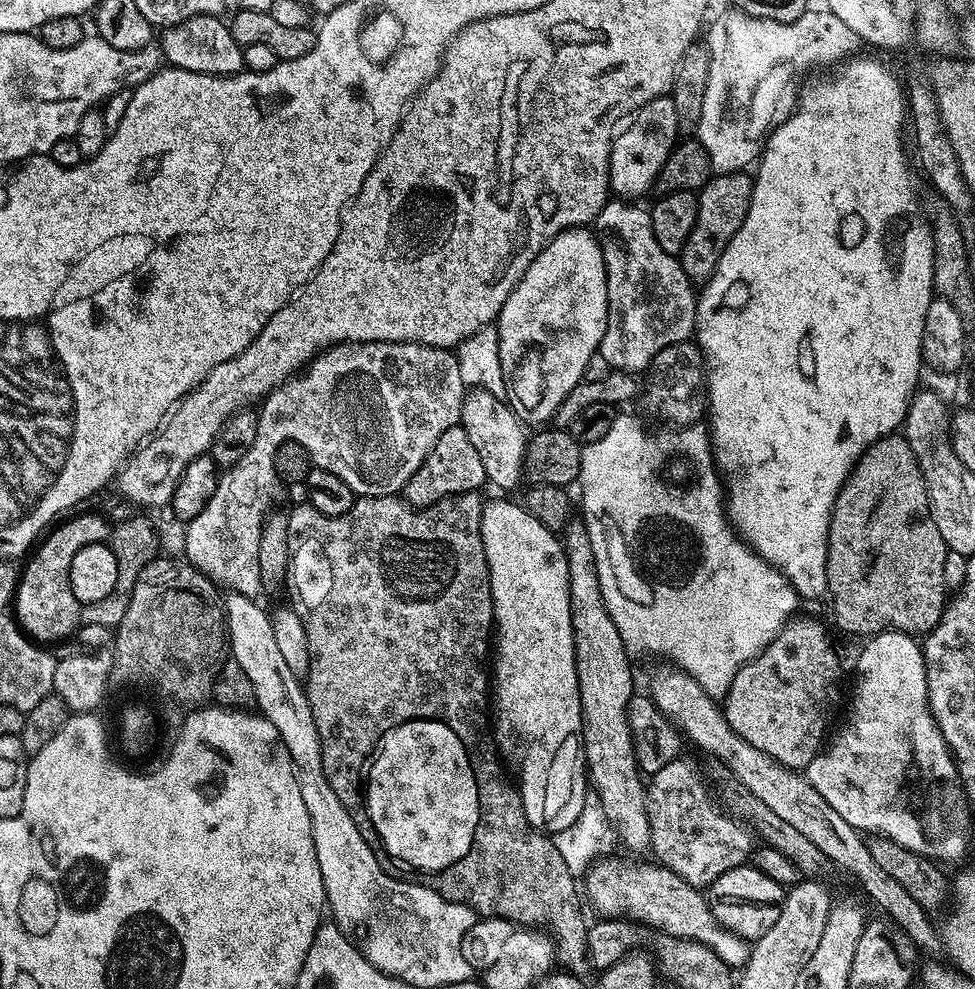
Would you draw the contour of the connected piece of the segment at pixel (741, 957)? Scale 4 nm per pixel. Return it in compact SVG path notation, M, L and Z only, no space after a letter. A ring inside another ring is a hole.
M606 854L601 855L599 859L595 861L588 868L586 875L583 877L582 884L588 887L588 896L586 892L586 900L593 904L594 907L600 911L599 915L604 918L623 918L625 920L631 920L635 922L637 925L645 926L644 924L649 924L652 927L652 930L656 932L666 932L671 936L687 936L691 939L698 940L705 944L708 948L712 948L716 954L724 962L728 964L729 969L732 970L740 970L743 969L745 962L748 960L748 953L750 951L749 945L745 943L745 941L741 940L739 936L735 936L732 932L728 932L725 928L720 927L719 922L714 918L714 914L710 910L710 906L708 905L705 893L701 891L701 889L695 888L694 886L690 886L685 882L682 878L678 878L678 874L674 874L669 868L665 868L663 864L659 862L651 862L652 864L647 864L644 860L631 860L628 856L606 856Z

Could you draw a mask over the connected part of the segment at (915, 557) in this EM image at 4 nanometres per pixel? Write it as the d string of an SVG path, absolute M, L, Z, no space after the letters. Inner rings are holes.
M893 434L884 436L878 442L864 451L864 457L852 469L848 481L842 486L838 498L834 502L834 510L828 527L828 553L826 554L826 578L828 579L827 595L832 596L832 612L836 615L836 624L844 632L853 632L859 638L877 636L880 632L907 632L909 634L927 634L936 627L942 618L946 607L946 596L944 600L944 575L948 572L948 559L950 553L942 534L938 534L938 526L932 517L932 507L928 501L928 487L924 481L924 474L920 469L918 458L914 450L910 450L910 442L903 435Z

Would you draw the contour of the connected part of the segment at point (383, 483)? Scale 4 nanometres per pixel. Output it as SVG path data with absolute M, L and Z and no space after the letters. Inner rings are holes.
M389 340L334 344L331 348L323 349L302 373L284 381L269 396L264 397L258 408L256 418L258 434L254 434L254 447L264 448L264 456L276 456L278 446L282 446L282 442L297 440L299 444L306 446L315 467L326 470L330 474L338 474L338 478L342 478L346 482L346 486L350 486L350 490L356 493L357 497L390 496L393 495L393 492L403 489L404 483L412 477L414 470L418 470L418 466L422 466L426 454L430 454L430 450L434 450L438 438L442 438L442 434L446 434L446 430L459 425L465 391L466 385L461 376L457 358L451 349L431 347L428 344L390 342Z

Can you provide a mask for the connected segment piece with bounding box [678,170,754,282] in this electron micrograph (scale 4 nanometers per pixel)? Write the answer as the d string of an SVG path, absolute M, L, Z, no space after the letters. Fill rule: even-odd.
M747 171L722 172L713 175L712 179L699 189L698 218L694 222L694 230L690 230L690 238L686 238L686 246L682 246L678 257L689 280L706 282L714 274L726 246L730 246L730 238L734 238L742 222L746 222L746 214L752 201L753 183L753 177Z

